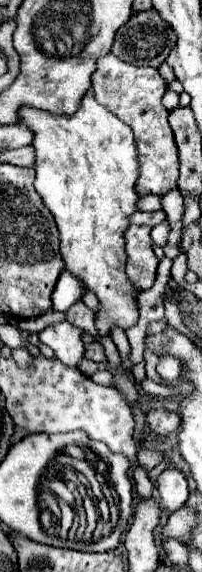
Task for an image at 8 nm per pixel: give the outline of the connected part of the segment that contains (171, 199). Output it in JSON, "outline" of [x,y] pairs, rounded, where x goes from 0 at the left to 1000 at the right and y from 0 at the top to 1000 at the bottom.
{"outline":[[[842,330],[832,337],[802,341],[802,369],[822,372],[822,383],[851,393],[851,404],[832,411],[832,425],[891,428],[891,404],[901,404],[891,383],[901,383],[901,372],[911,372],[911,344],[891,341],[891,334]]]}

